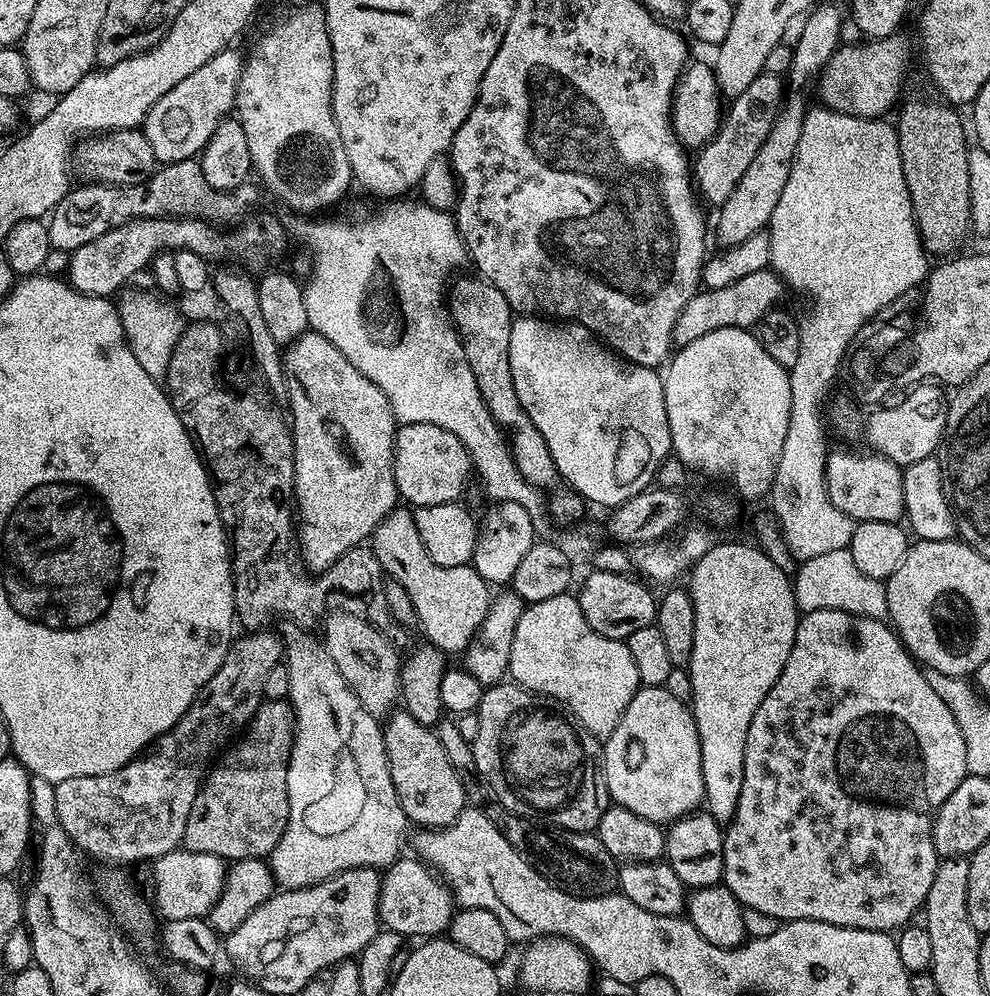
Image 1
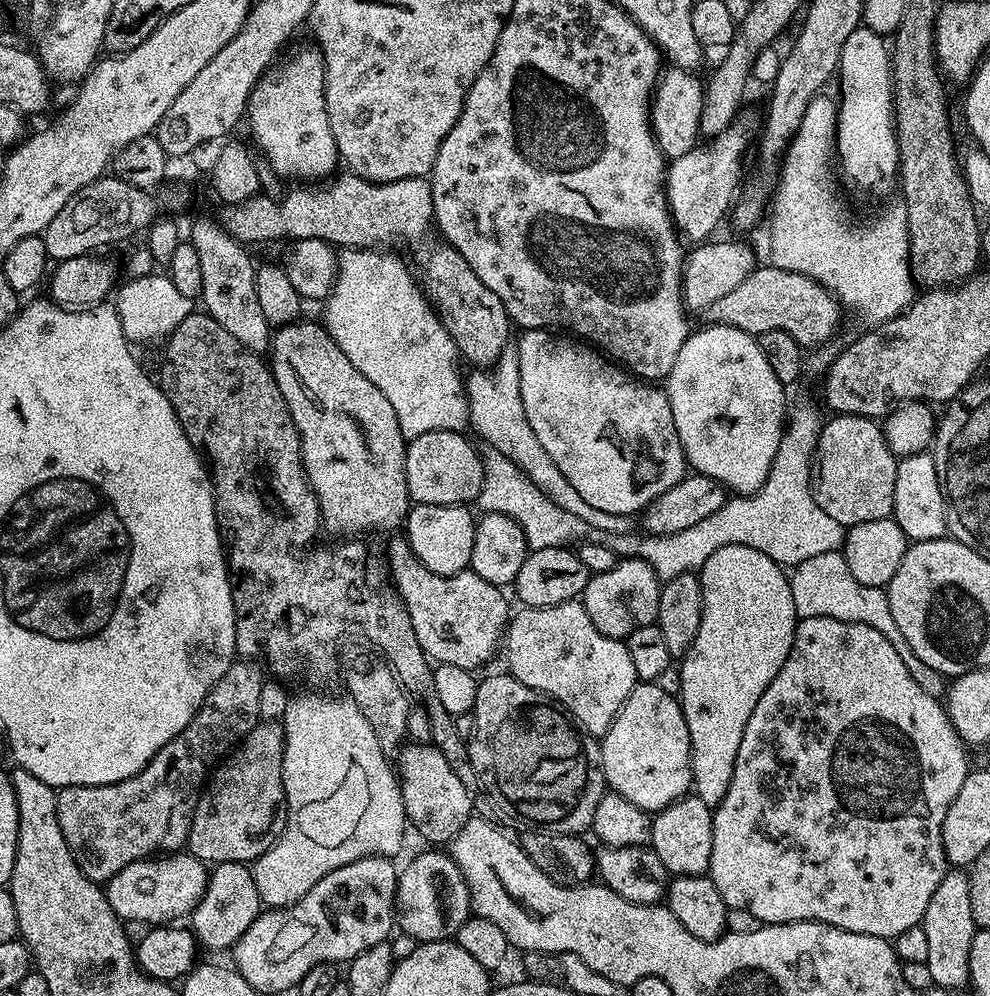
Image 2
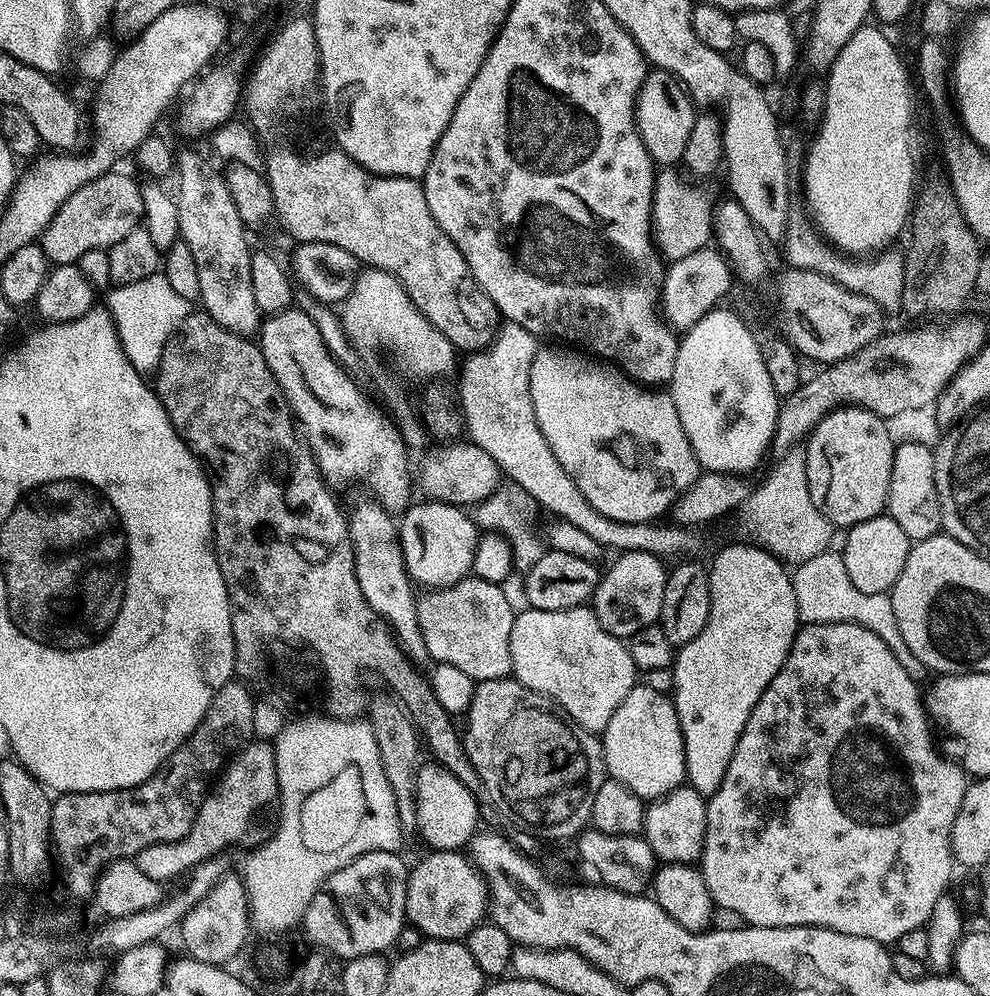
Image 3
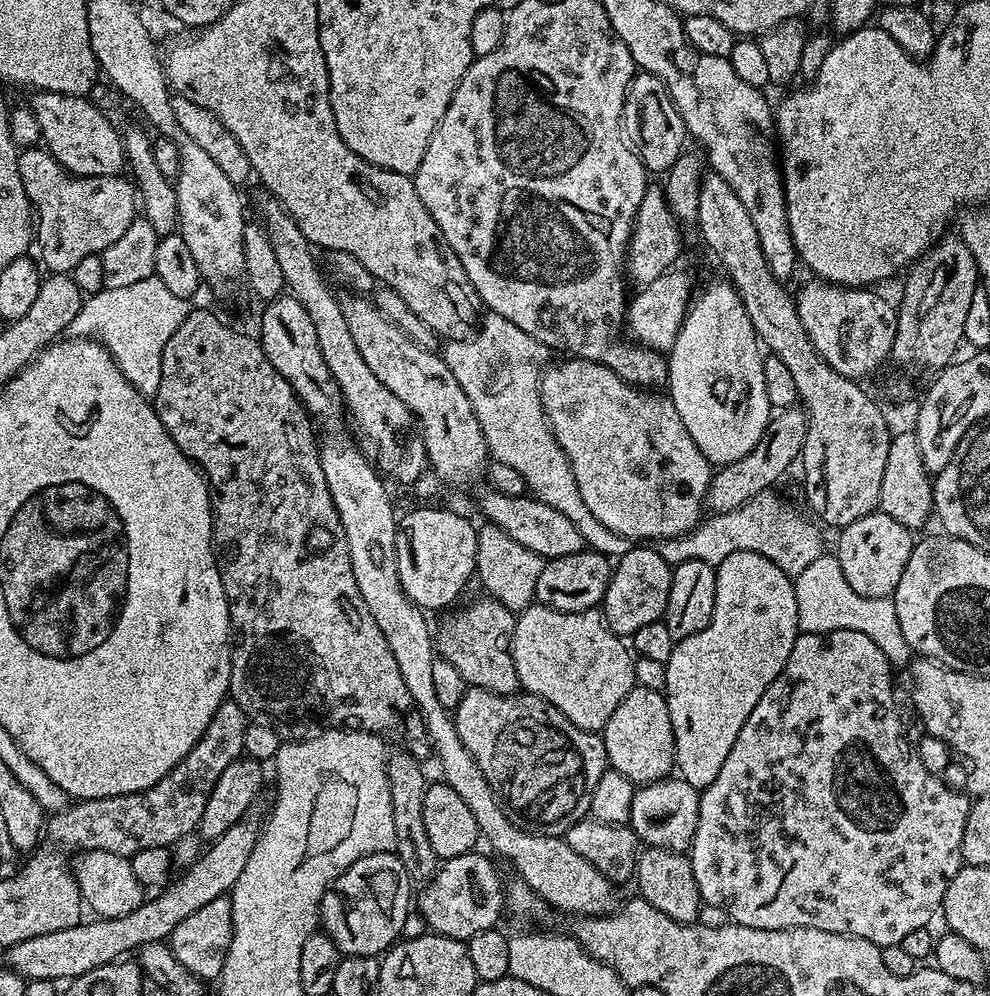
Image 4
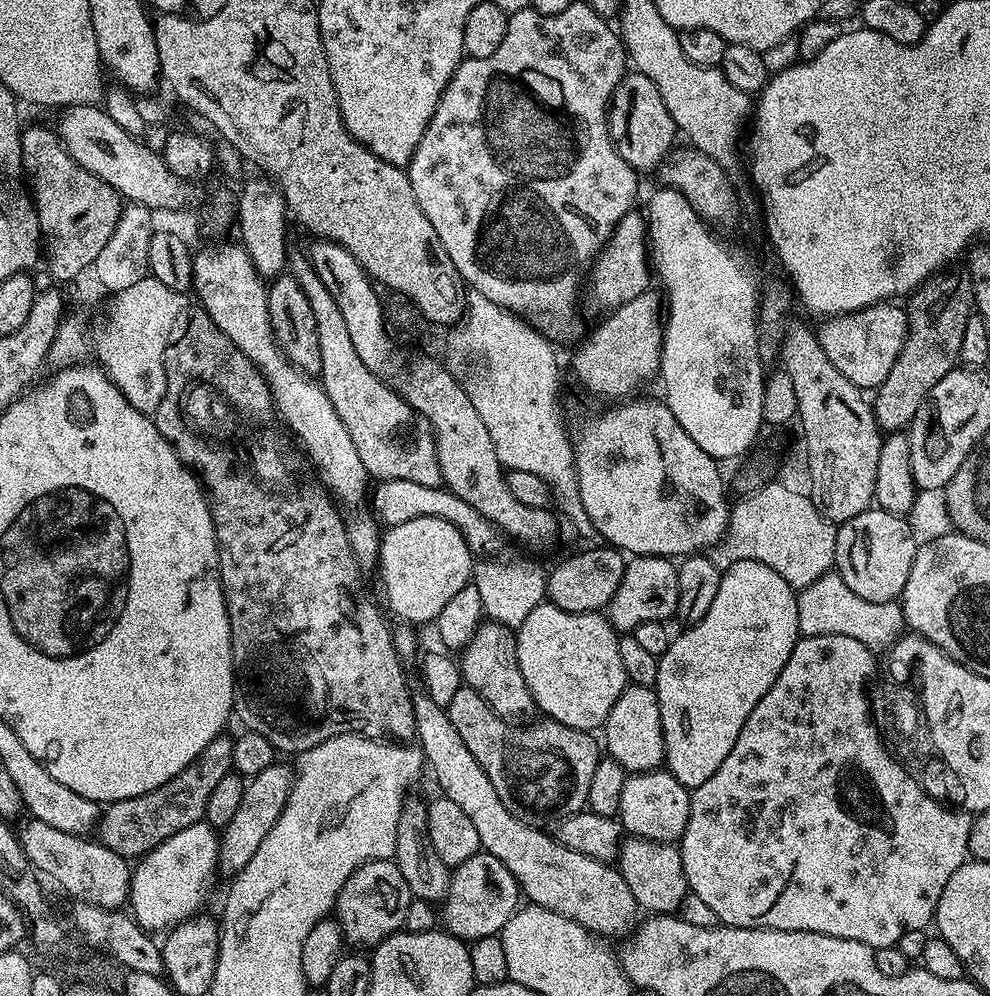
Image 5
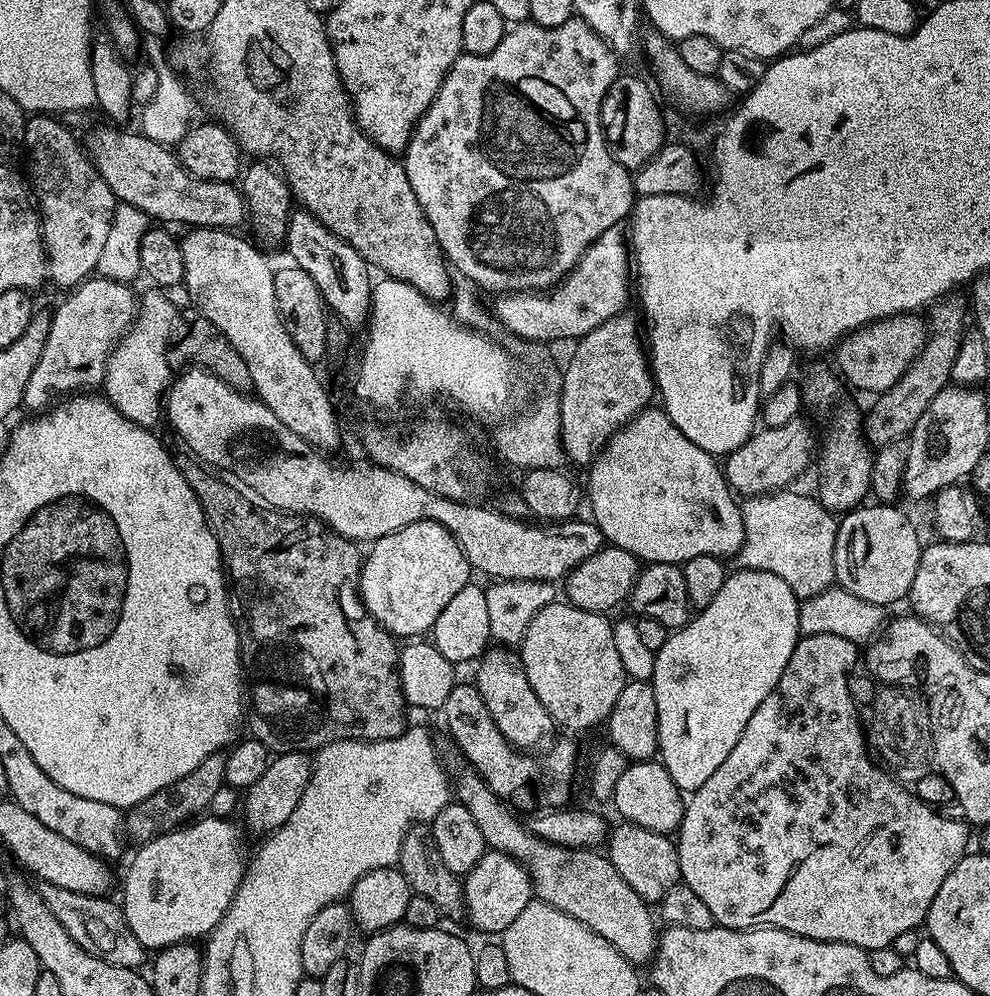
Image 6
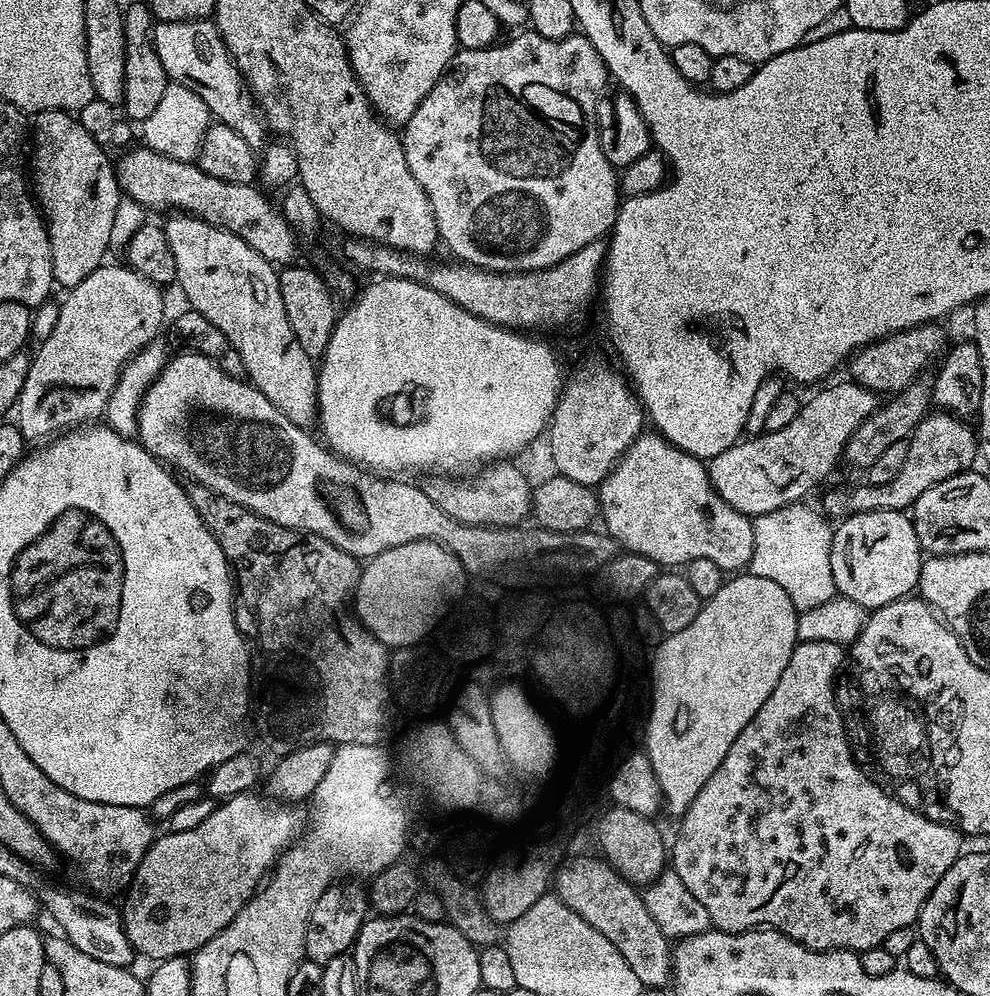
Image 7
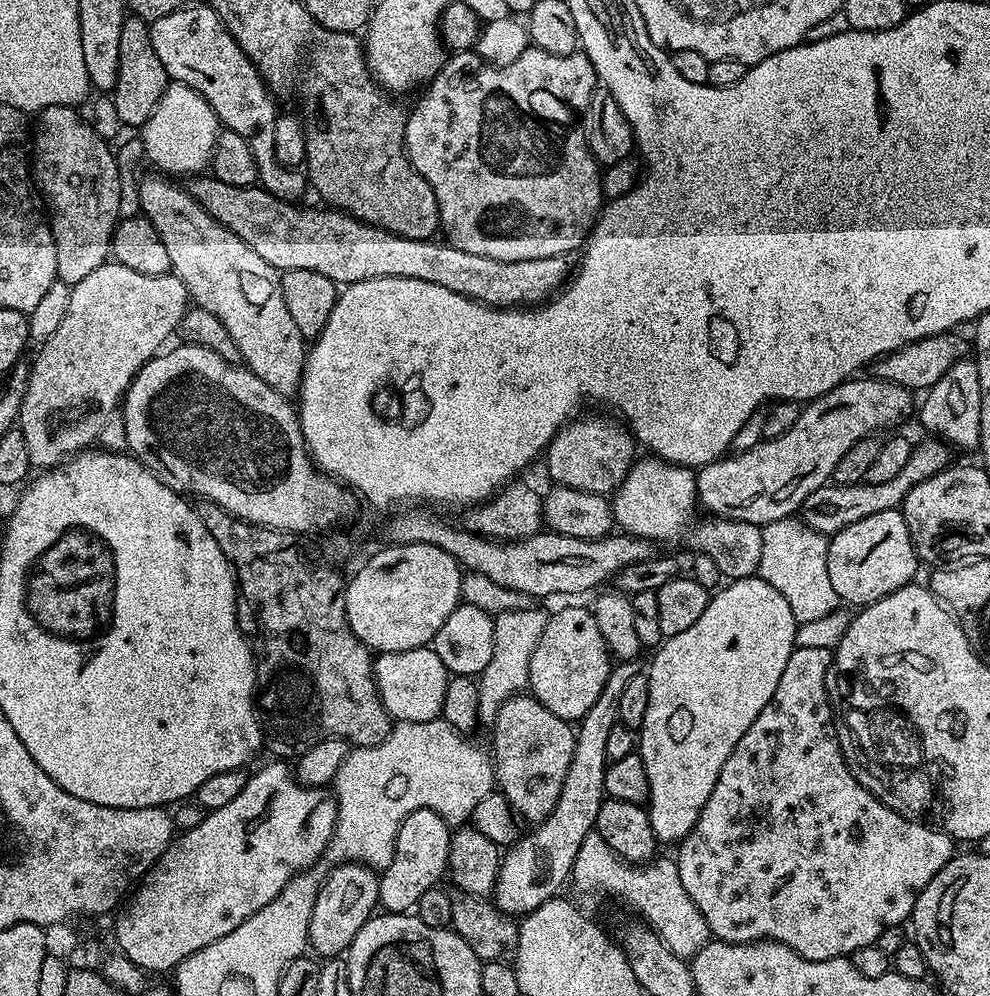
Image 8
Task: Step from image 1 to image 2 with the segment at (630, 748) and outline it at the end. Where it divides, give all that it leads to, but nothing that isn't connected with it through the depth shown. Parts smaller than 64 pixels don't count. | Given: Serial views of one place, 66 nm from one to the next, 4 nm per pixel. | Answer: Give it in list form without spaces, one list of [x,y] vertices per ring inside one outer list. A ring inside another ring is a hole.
[[[655,682],[637,683],[636,689],[626,698],[608,733],[600,744],[600,762],[604,766],[604,779],[613,792],[622,794],[626,802],[634,802],[643,812],[655,814],[668,808],[676,800],[689,795],[692,786],[690,762],[690,730],[686,730],[684,711],[676,696],[666,694]]]

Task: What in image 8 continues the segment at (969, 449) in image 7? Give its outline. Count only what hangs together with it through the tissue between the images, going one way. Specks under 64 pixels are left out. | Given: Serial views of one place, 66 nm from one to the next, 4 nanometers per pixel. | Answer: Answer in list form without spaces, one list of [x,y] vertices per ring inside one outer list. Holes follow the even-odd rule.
[[[924,438],[921,444],[917,443],[912,449],[906,466],[898,473],[898,478],[890,478],[890,482],[878,482],[869,484],[861,482],[858,484],[834,484],[827,483],[814,494],[804,499],[804,503],[798,509],[799,519],[806,527],[818,531],[821,535],[831,538],[837,532],[846,530],[846,526],[854,526],[854,522],[862,522],[862,518],[870,518],[870,514],[878,514],[882,510],[897,510],[903,505],[906,494],[918,486],[918,482],[926,482],[934,474],[949,467],[948,460],[954,455],[953,449],[939,438]]]

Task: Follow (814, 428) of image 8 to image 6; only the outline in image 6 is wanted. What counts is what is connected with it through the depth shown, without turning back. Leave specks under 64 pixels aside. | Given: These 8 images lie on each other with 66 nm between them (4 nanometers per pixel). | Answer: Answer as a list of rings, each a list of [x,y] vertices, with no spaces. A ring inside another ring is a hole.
[[[804,418],[791,420],[786,426],[777,428],[761,427],[753,431],[746,443],[728,453],[722,464],[724,477],[733,493],[744,498],[778,492],[795,485],[792,483],[813,463],[817,448],[817,437],[812,437],[812,428]]]

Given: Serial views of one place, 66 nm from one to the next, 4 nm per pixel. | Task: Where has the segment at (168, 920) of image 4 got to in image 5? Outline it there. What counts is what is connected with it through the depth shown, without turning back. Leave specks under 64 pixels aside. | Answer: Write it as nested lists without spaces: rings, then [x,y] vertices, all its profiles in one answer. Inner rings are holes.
[[[277,762],[266,766],[266,770],[262,770],[262,774],[251,777],[245,783],[242,802],[238,804],[234,818],[230,818],[230,822],[219,833],[220,862],[218,872],[221,877],[234,878],[244,869],[246,862],[250,862],[250,858],[254,858],[258,846],[262,846],[262,841],[266,839],[266,834],[270,834],[270,830],[274,830],[274,826],[290,798],[293,779],[293,765]]]

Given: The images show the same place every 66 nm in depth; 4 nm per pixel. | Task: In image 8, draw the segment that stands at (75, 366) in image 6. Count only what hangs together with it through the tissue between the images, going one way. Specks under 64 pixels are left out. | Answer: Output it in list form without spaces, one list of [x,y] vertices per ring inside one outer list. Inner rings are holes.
[[[105,262],[102,266],[98,266],[98,270],[93,270],[92,273],[86,274],[86,278],[82,278],[82,282],[71,285],[69,292],[72,293],[68,296],[68,305],[64,308],[64,317],[57,322],[56,329],[52,332],[52,337],[41,346],[40,353],[36,356],[36,361],[31,361],[28,369],[26,394],[20,407],[18,427],[26,438],[29,465],[36,470],[51,470],[65,463],[69,458],[75,456],[77,452],[91,449],[99,441],[100,432],[103,430],[103,426],[106,425],[107,417],[117,411],[118,405],[124,399],[125,392],[128,391],[128,387],[132,384],[132,380],[139,374],[140,367],[146,361],[151,360],[153,356],[157,355],[169,343],[167,340],[174,336],[174,333],[179,329],[182,318],[187,314],[190,307],[186,286],[182,286],[182,282],[175,274],[147,276],[146,274],[138,274],[138,270],[130,270],[130,266],[122,266],[115,262]]]

